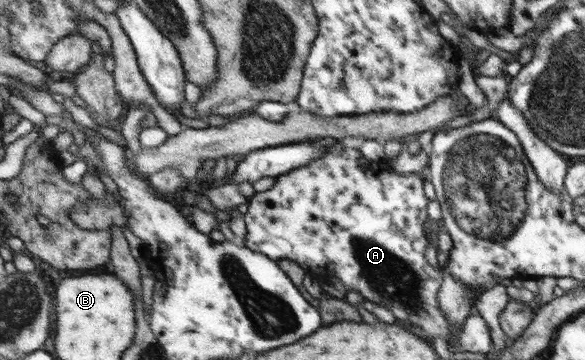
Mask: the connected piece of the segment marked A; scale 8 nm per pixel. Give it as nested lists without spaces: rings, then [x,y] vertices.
[[[339,143],[325,156],[279,175],[272,189],[256,193],[249,200],[244,216],[248,231],[241,244],[272,261],[290,260],[309,275],[318,272],[318,276],[336,276],[347,291],[358,292],[364,300],[384,306],[400,322],[422,328],[422,336],[426,336],[426,340],[444,338],[449,344],[452,340],[450,323],[438,302],[442,274],[428,263],[425,256],[428,240],[424,222],[429,200],[424,193],[423,182],[430,174],[428,164],[424,165],[422,177],[392,174],[392,184],[382,184],[380,176],[384,174],[385,170],[370,170],[370,162],[359,150],[345,148]]]

